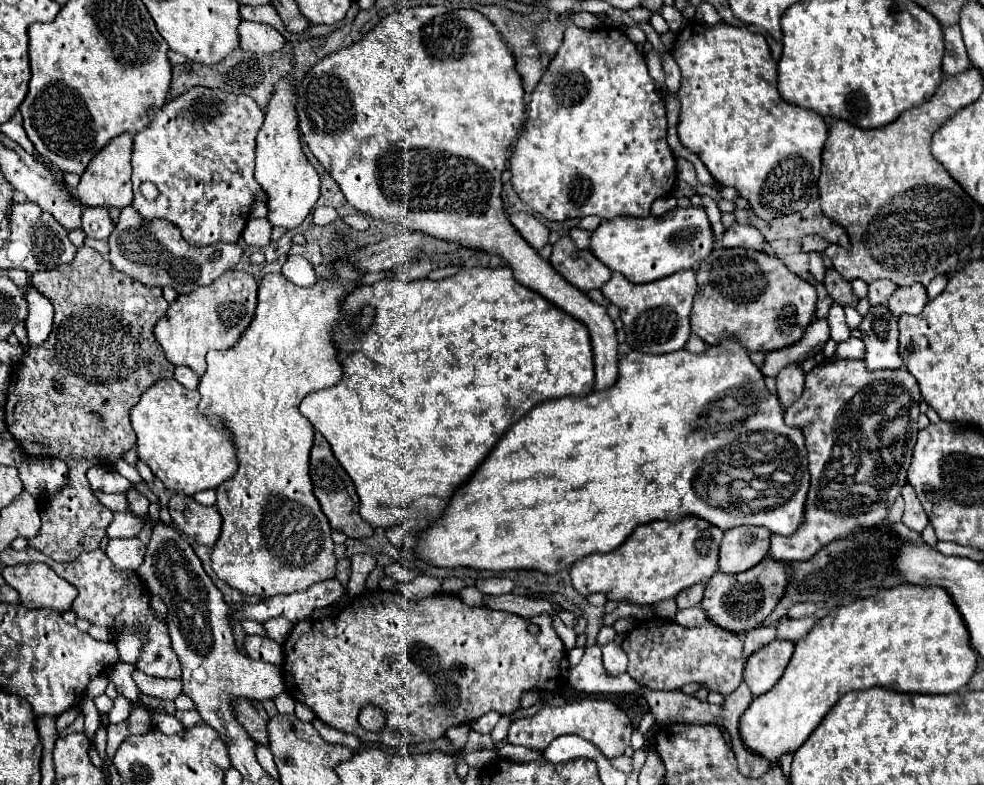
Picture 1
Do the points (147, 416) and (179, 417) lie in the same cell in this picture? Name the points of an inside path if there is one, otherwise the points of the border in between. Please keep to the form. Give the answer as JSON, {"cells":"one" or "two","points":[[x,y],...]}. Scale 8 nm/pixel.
{"cells":"one","points":[[159,409]]}

